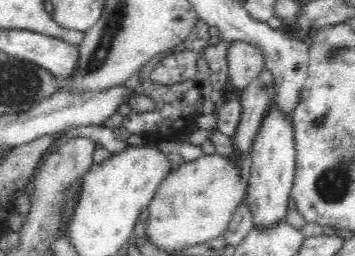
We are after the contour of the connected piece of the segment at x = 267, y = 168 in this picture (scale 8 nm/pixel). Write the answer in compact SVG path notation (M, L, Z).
M275 97L268 105L260 129L254 138L251 151L250 175L246 183L246 197L253 222L256 227L270 229L274 223L286 218L286 207L292 179L294 179L294 167L296 163L296 144L294 139L293 119L279 109Z

